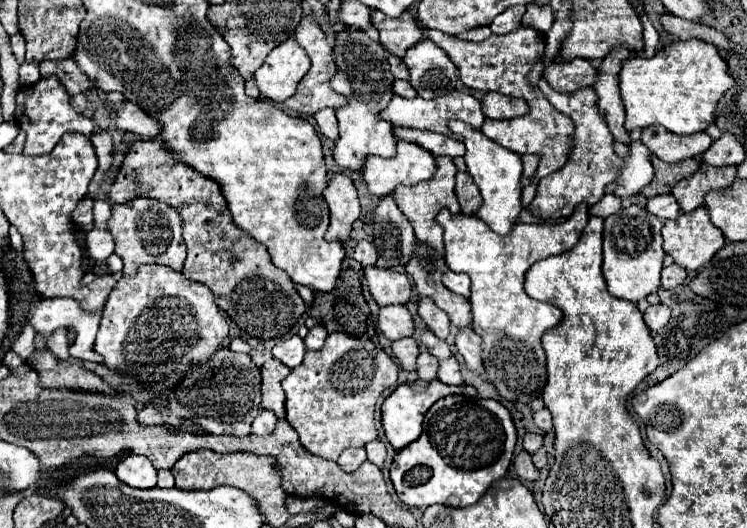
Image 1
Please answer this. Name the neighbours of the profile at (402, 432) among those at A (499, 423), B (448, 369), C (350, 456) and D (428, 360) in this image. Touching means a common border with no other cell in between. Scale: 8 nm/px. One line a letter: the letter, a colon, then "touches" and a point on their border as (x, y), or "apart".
A: touches (428, 410)
B: touches (449, 384)
C: apart
D: touches (428, 381)

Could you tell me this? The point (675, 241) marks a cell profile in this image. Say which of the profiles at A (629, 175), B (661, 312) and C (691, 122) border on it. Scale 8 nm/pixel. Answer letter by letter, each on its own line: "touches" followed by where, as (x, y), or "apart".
A: apart
B: apart
C: apart

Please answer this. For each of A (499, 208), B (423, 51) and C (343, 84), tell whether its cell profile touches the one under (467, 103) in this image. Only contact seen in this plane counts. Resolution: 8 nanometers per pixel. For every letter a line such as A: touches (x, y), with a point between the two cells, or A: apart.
A: touches (462, 122)
B: touches (437, 96)
C: touches (383, 109)

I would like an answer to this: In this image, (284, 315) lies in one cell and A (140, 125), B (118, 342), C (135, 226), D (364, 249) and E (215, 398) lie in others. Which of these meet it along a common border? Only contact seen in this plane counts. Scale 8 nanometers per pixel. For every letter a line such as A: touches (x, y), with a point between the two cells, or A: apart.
A: touches (151, 138)
B: touches (210, 290)
C: touches (169, 207)
D: apart
E: apart

